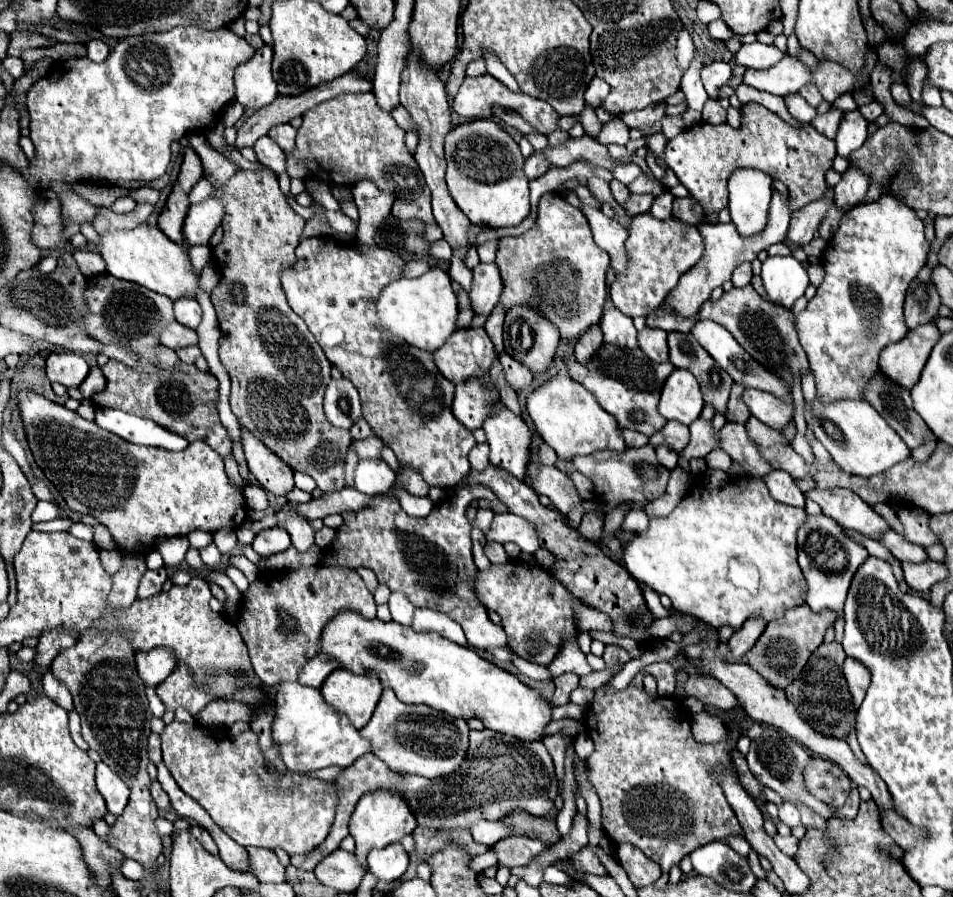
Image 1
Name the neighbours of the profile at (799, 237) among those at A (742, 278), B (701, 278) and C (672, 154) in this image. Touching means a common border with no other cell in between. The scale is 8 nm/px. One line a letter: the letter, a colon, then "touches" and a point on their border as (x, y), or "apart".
A: apart
B: touches (789, 223)
C: touches (809, 202)

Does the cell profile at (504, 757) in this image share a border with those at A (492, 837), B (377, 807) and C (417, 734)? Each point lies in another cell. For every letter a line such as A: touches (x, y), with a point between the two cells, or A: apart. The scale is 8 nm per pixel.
A: touches (484, 819)
B: touches (411, 808)
C: touches (442, 777)

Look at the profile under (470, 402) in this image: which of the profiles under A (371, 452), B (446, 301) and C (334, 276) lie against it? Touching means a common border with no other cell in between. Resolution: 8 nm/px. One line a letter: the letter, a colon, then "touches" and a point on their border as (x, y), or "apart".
A: apart
B: apart
C: touches (453, 413)

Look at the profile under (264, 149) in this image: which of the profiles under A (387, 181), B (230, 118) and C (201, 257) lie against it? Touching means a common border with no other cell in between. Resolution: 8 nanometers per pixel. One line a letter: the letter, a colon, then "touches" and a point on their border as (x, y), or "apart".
A: touches (285, 162)
B: apart
C: apart

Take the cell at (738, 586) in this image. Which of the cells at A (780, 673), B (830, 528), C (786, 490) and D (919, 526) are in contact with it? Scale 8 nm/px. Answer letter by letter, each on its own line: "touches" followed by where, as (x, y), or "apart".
A: touches (785, 611)
B: touches (797, 559)
C: touches (777, 500)
D: apart

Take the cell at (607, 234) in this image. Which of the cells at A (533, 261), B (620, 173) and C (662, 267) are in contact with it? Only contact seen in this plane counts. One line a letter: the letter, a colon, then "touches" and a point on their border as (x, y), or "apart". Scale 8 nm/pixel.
A: touches (593, 237)
B: apart
C: touches (625, 252)

